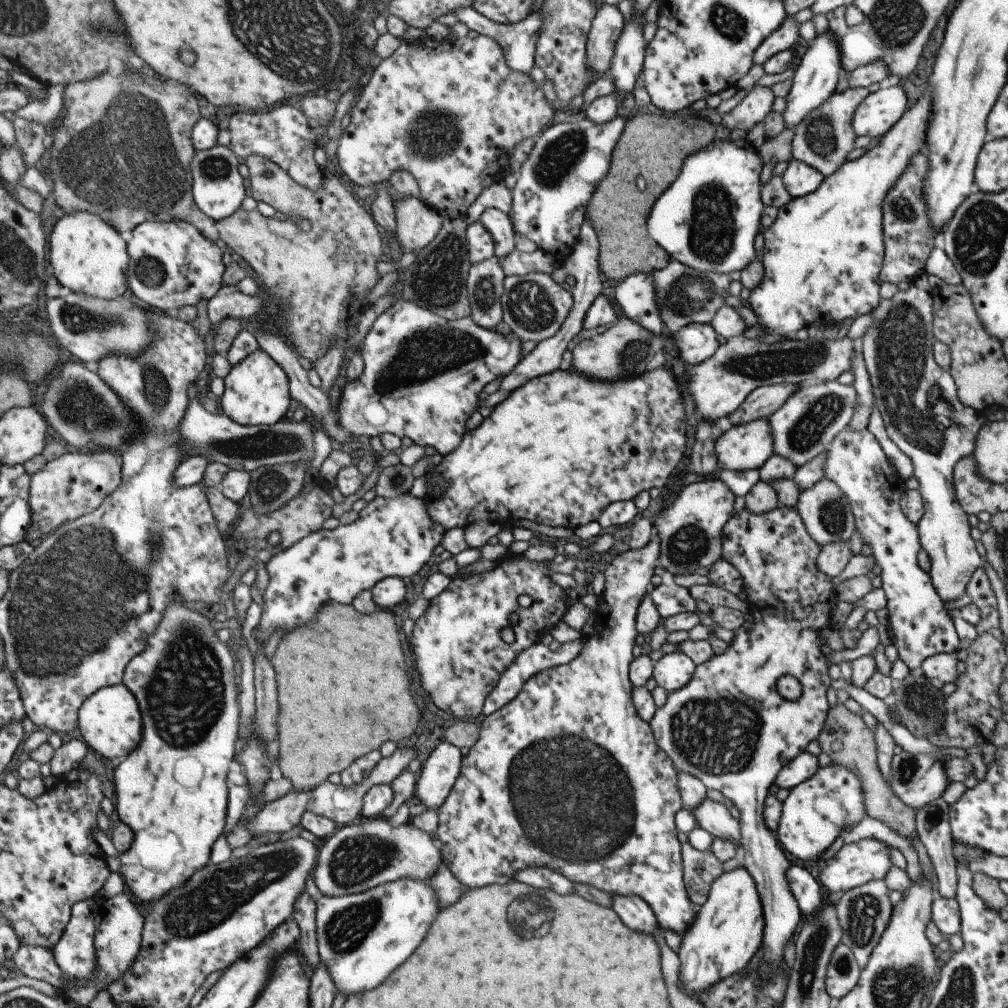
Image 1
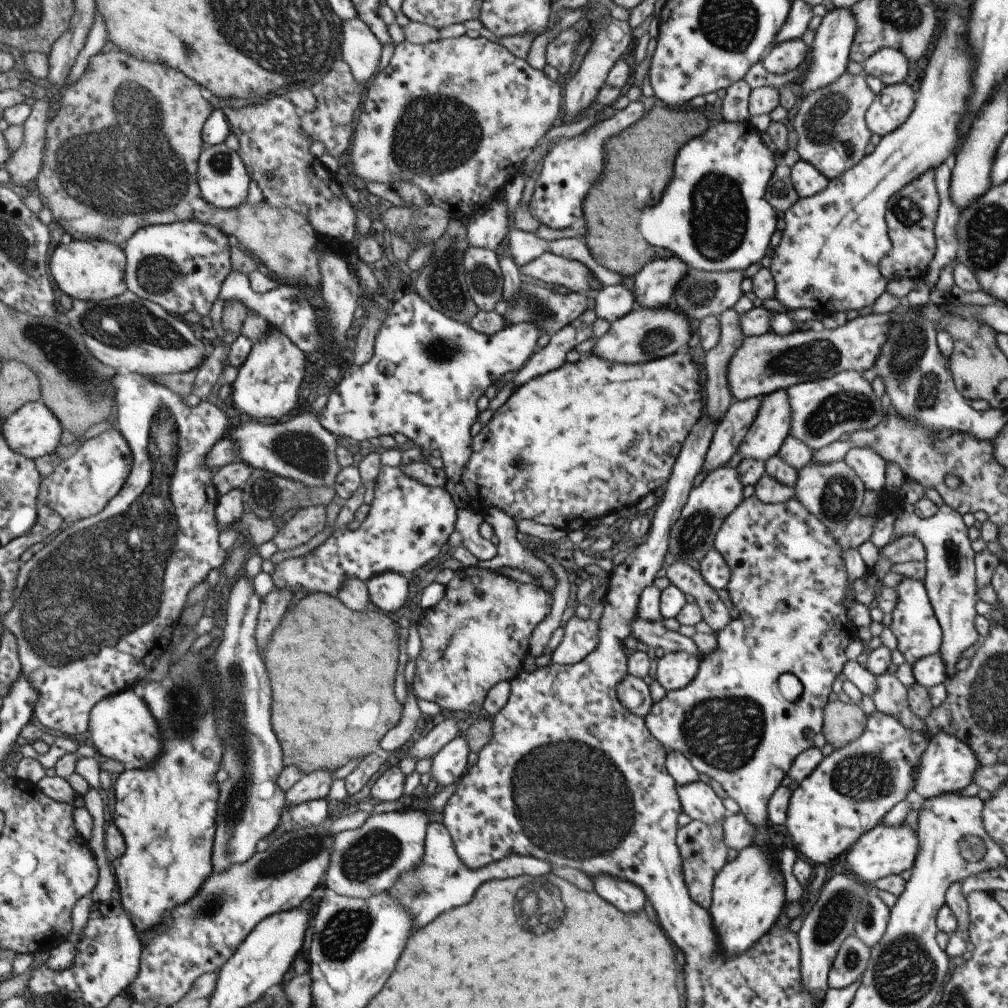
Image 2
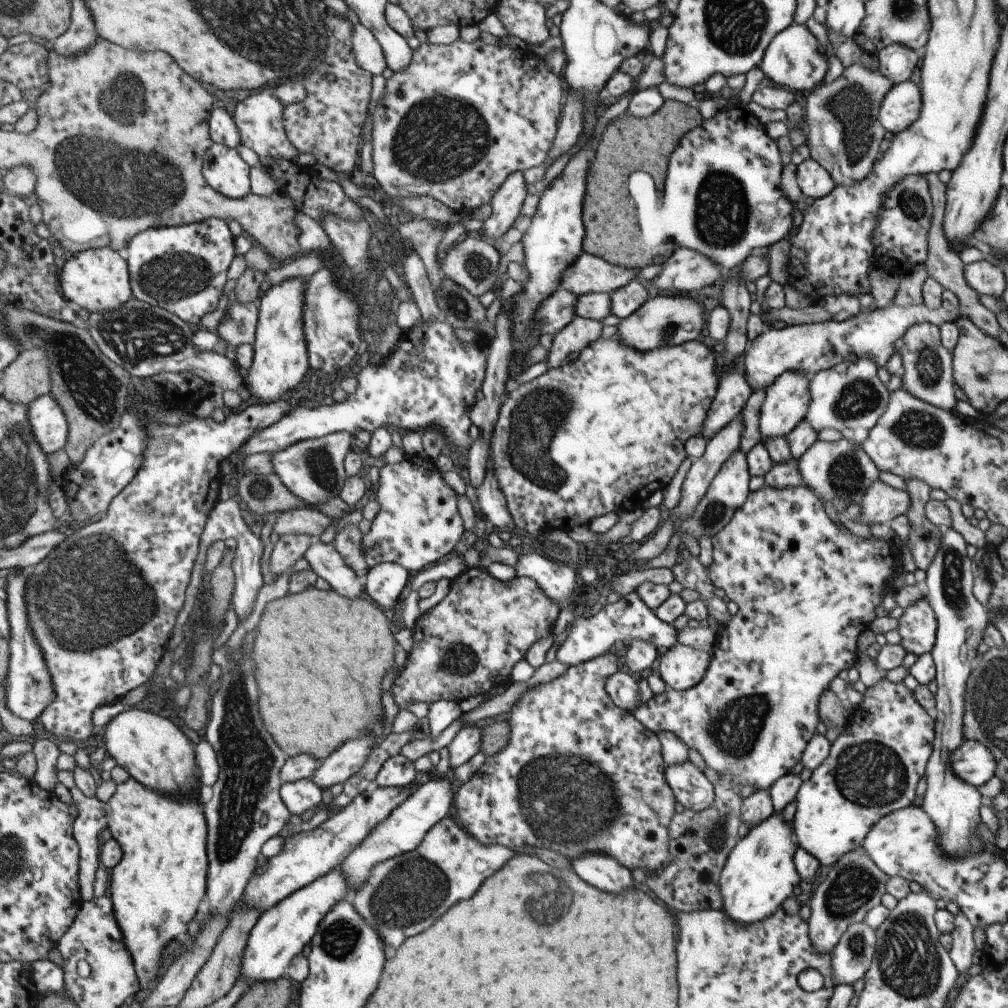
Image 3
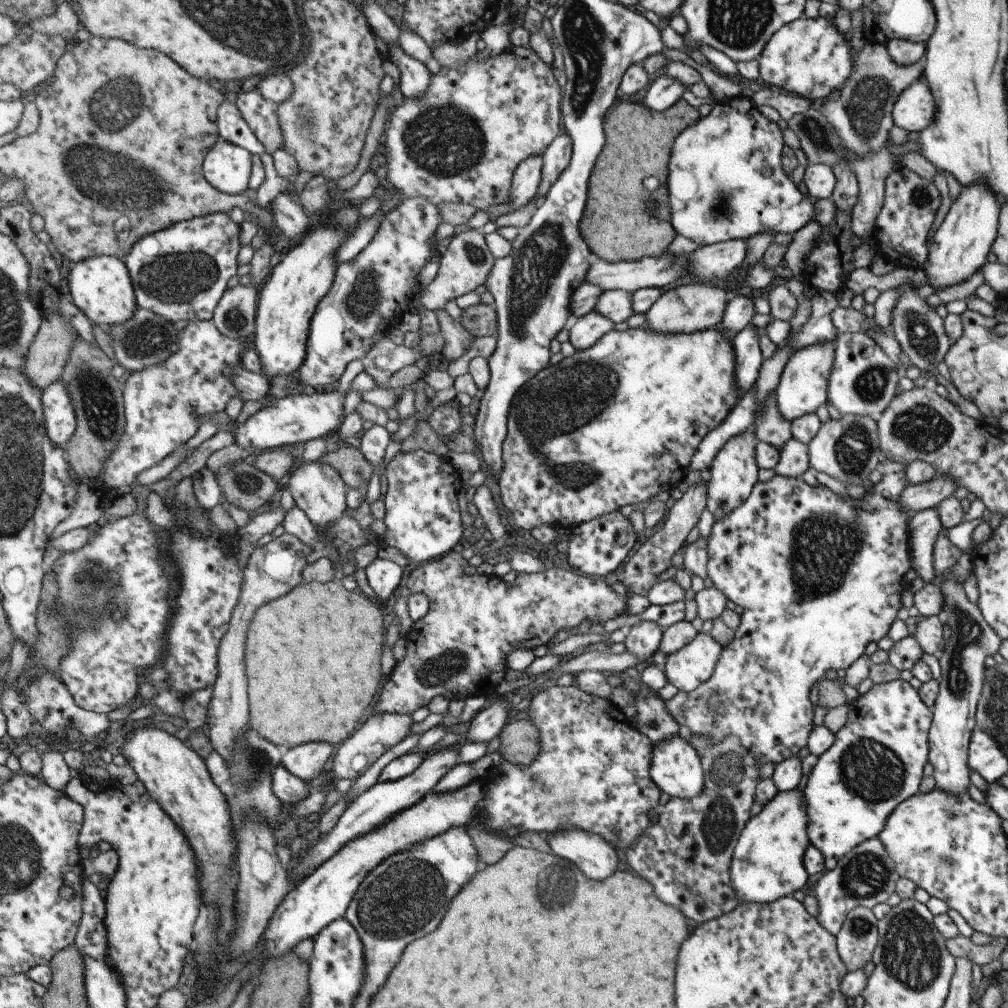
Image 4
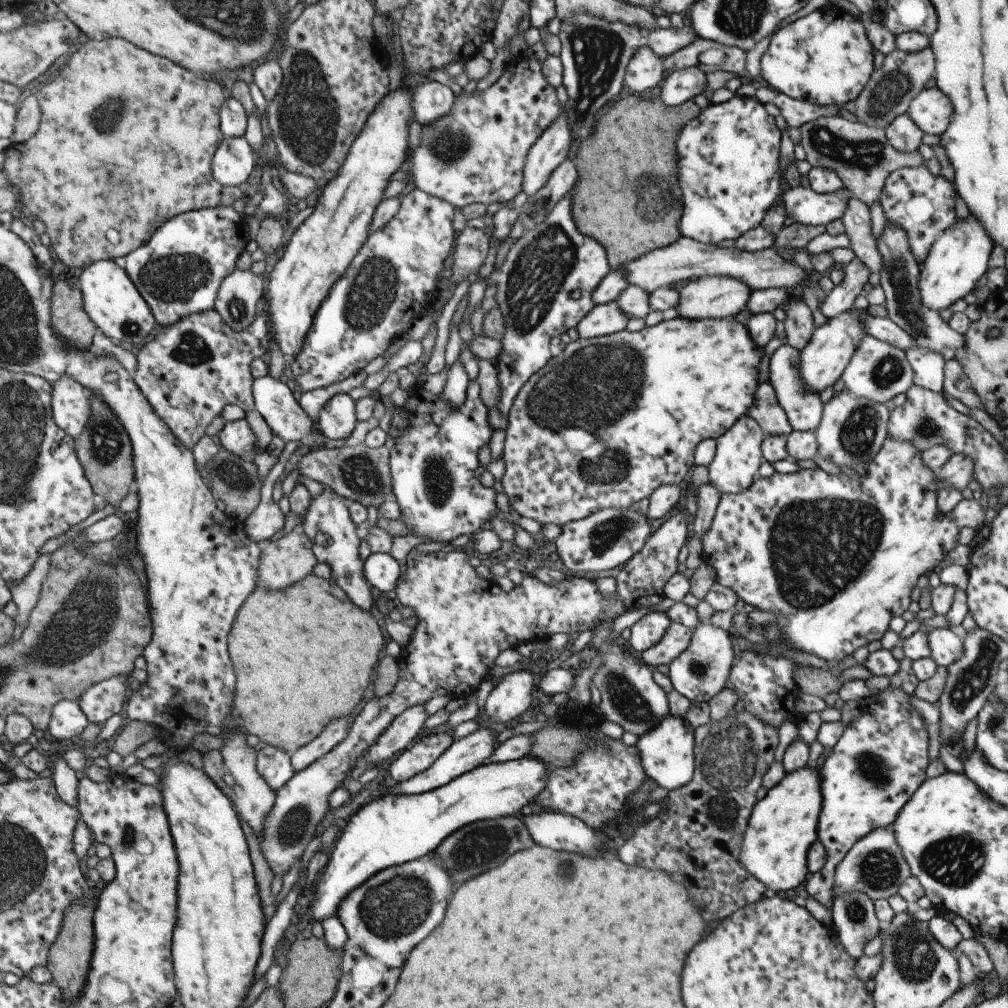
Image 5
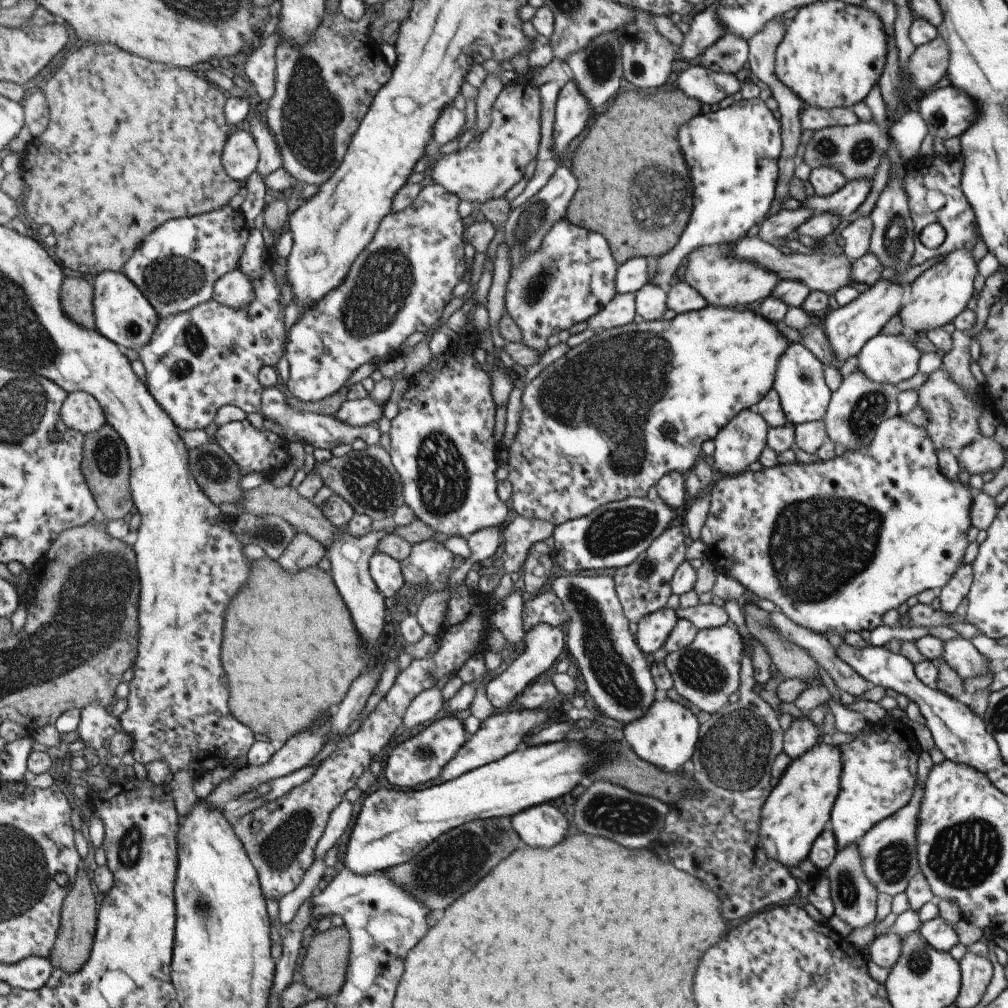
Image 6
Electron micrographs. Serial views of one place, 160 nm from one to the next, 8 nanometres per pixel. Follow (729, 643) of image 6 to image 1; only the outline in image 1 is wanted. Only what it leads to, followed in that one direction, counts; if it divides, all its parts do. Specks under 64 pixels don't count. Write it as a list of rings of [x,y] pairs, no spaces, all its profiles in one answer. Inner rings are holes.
[[[675,651],[664,654],[652,665],[652,677],[666,693],[679,690],[691,678],[694,662]]]

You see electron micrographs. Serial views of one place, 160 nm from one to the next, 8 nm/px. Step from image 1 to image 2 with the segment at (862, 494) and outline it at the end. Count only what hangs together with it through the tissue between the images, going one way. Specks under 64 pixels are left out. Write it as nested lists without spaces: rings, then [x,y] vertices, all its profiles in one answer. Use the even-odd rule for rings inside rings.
[[[867,446],[850,447],[843,458],[845,466],[849,466],[855,476],[861,480],[864,490],[886,492],[885,460]],[[902,576],[895,586],[897,599],[895,607],[891,610],[891,625],[888,627],[896,639],[896,649],[905,658],[905,663],[915,664],[919,658],[935,655],[941,646],[941,630],[931,609],[923,582],[915,578]]]

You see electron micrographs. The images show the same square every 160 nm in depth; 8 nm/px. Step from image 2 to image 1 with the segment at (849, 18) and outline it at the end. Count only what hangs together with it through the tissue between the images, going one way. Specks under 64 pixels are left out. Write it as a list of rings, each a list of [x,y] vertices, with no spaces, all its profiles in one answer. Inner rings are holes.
[[[829,31],[822,32],[809,43],[799,64],[793,73],[792,83],[784,98],[786,102],[785,110],[782,112],[782,119],[787,128],[794,130],[794,126],[809,112],[812,108],[825,102],[837,86],[837,80],[840,79],[842,70],[840,65],[840,50],[838,49],[834,34]]]

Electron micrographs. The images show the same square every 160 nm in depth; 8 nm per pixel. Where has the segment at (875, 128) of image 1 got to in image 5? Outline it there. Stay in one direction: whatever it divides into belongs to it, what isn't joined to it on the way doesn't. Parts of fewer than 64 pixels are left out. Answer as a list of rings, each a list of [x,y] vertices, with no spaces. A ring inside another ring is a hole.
[[[937,87],[923,88],[911,100],[906,112],[913,124],[925,134],[941,135],[951,118],[949,98]]]

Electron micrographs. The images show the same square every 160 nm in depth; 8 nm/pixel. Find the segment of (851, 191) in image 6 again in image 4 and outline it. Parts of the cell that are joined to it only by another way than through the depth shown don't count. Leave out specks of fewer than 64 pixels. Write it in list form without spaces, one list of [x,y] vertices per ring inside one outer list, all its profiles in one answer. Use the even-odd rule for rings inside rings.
[[[739,96],[715,103],[709,113],[684,128],[672,142],[668,160],[667,188],[670,225],[677,234],[701,245],[726,240],[748,239],[760,232],[793,235],[813,220],[813,204],[799,193],[780,165],[782,132],[777,124],[763,116],[751,98]]]

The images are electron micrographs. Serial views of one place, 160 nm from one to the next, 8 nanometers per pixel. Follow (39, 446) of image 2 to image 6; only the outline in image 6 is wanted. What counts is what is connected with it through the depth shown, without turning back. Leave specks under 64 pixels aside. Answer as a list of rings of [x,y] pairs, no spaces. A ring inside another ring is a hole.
[[[83,391],[66,396],[61,406],[61,417],[67,428],[75,429],[83,435],[98,431],[105,423],[99,403]]]

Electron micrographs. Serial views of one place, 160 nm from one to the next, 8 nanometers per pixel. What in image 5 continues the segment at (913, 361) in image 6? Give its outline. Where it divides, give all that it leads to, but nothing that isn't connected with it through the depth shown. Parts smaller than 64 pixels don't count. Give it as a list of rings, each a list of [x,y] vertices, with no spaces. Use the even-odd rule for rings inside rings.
[[[865,335],[851,355],[840,377],[843,389],[851,396],[884,403],[891,400],[896,394],[906,392],[912,385],[913,371],[901,349],[871,335]]]

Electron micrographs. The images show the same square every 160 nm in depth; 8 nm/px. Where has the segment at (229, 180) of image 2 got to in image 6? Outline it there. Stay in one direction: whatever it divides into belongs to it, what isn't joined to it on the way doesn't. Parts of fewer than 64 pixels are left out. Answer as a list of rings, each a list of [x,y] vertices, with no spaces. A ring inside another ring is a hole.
[[[233,128],[225,139],[220,163],[229,178],[241,182],[256,170],[258,150],[249,132]]]

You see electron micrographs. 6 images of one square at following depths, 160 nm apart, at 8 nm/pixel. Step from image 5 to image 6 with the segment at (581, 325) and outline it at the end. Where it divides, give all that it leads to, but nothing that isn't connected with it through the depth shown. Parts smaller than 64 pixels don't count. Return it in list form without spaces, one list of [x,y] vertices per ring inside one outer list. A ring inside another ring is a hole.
[[[617,293],[605,306],[590,319],[587,326],[591,330],[610,329],[630,323],[635,316],[634,293]]]

